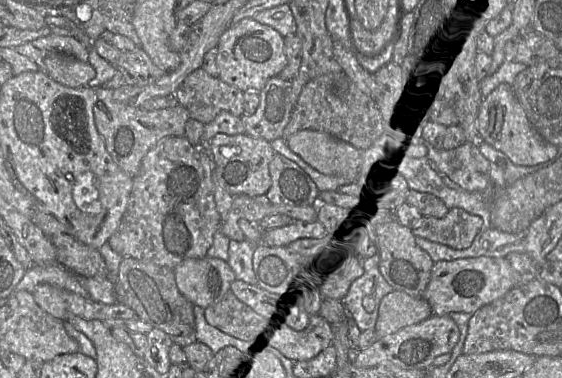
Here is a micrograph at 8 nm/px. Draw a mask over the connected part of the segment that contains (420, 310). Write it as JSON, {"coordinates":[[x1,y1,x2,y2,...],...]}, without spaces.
{"coordinates":[[395,289,380,300,376,310,376,339,418,323,433,314,430,304,423,297]]}

